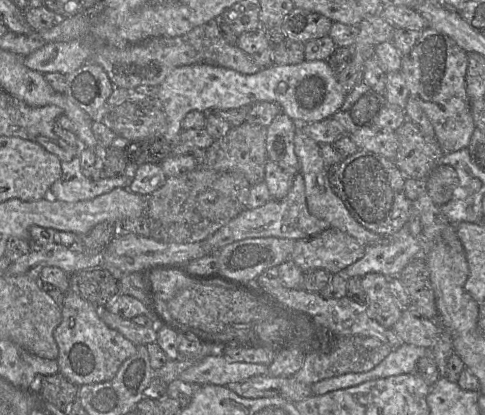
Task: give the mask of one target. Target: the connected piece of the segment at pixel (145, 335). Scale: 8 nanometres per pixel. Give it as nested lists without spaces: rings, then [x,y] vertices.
[[[96,307],[99,317],[110,328],[121,333],[136,346],[157,343],[159,328],[146,328],[136,324],[130,319],[125,319],[106,309],[106,307]]]

